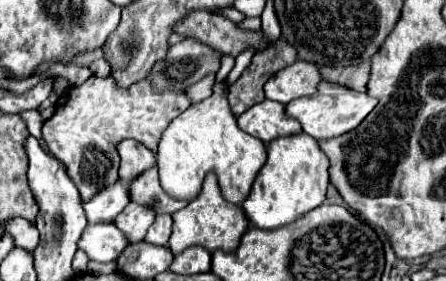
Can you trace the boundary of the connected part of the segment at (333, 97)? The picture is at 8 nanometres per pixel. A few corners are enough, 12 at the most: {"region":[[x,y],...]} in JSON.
{"region":[[320,81],[286,115],[320,141],[356,129],[374,109],[366,93]]}

